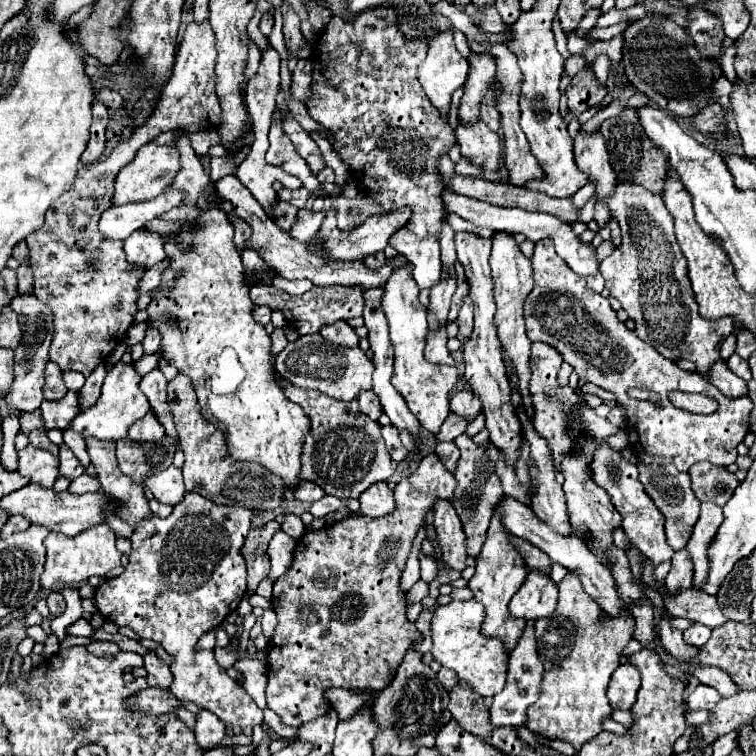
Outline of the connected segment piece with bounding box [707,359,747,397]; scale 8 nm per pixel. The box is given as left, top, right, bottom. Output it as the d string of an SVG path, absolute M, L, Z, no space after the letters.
M719 359L717 363L713 363L713 367L707 373L707 379L711 381L711 385L715 385L725 397L741 397L747 395L747 383L743 379L739 379L723 359Z

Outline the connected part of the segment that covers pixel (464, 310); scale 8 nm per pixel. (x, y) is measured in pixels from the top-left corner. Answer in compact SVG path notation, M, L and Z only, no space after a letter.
M469 295L463 299L463 307L461 307L461 311L459 311L457 323L459 323L459 327L461 327L461 329L459 329L459 339L461 339L461 341L469 339L469 333L473 331L473 301L471 301Z

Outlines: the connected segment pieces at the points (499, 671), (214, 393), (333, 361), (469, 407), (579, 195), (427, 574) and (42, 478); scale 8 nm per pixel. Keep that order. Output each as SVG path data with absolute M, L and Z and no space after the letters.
M475 599L451 601L449 605L437 607L431 621L431 637L433 637L431 653L443 667L453 669L463 685L469 685L475 693L483 697L493 697L505 687L509 653L499 639L481 635L483 619L485 619L485 607Z
M215 197L207 209L201 211L197 229L185 233L173 233L165 237L165 251L171 259L171 269L179 273L175 289L169 293L157 293L147 307L149 321L157 321L157 329L163 337L163 357L175 365L181 373L187 373L197 391L203 417L217 425L227 435L227 447L237 461L257 461L263 467L285 479L287 489L297 487L297 473L301 471L301 441L309 431L309 417L305 417L299 405L285 401L279 387L279 377L273 375L271 337L263 325L257 325L251 317L253 301L245 285L241 255L233 245L233 225L227 215L217 209Z
M319 333L303 335L299 341L289 343L275 359L277 373L287 379L291 385L299 385L301 389L315 389L335 397L339 401L353 401L361 391L371 391L371 375L375 371L375 363L367 353L359 347L343 347L325 341Z
M459 389L451 397L451 411L473 419L481 411L481 399L471 389Z
M587 183L583 189L579 189L571 199L575 201L575 205L579 205L579 207L583 207L587 201L589 201L589 197L595 193L595 183Z
M419 551L419 563L421 563L421 579L431 583L437 577L437 563L427 557L423 551Z
M41 447L19 449L19 469L23 477L29 477L33 483L53 487L59 477L59 459Z

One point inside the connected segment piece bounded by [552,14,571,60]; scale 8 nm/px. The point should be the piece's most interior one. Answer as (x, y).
(561, 38)

